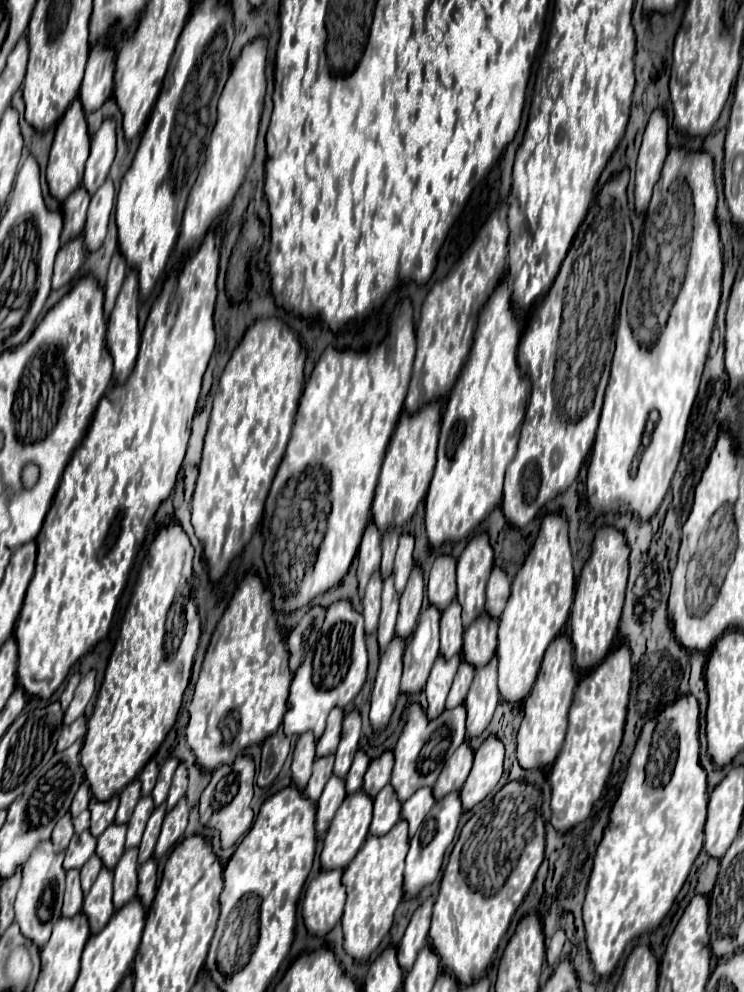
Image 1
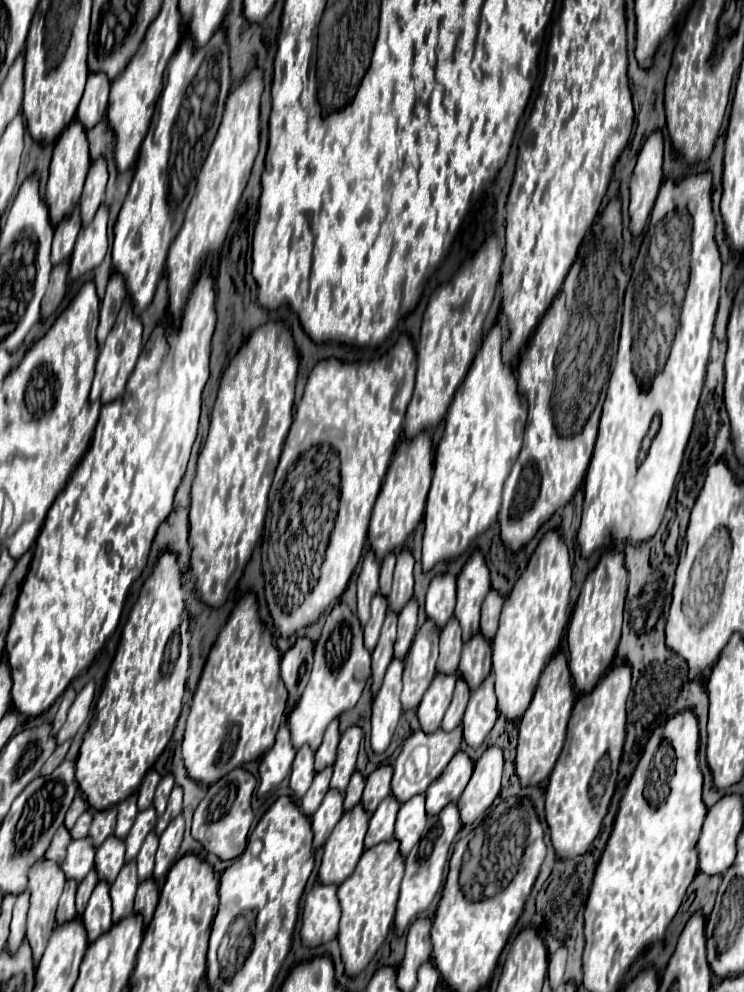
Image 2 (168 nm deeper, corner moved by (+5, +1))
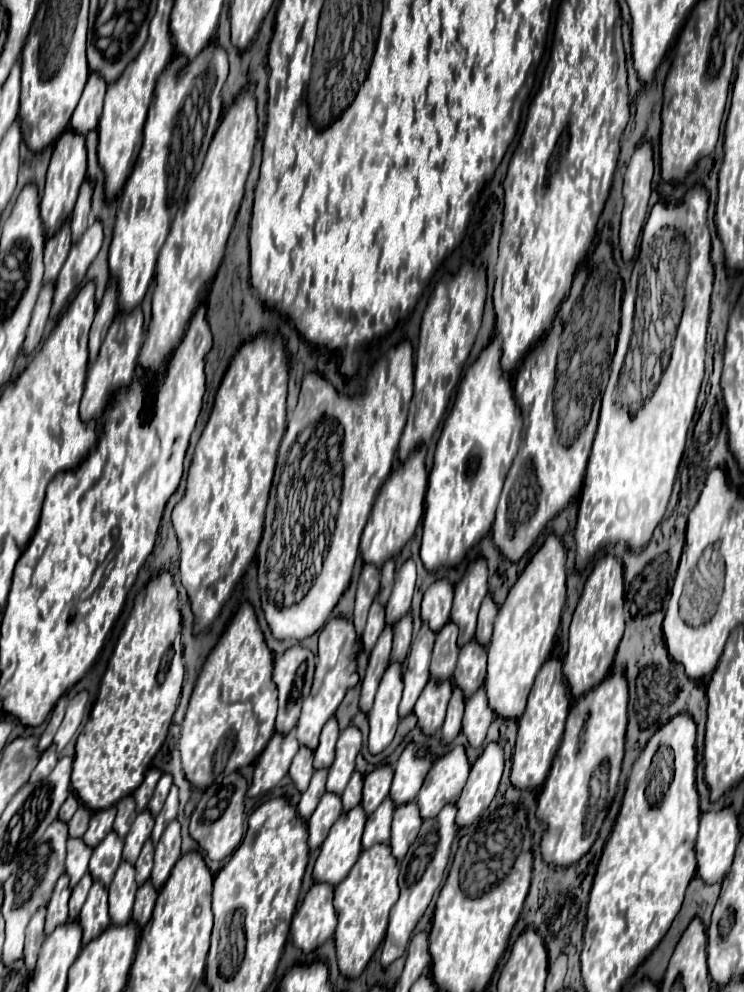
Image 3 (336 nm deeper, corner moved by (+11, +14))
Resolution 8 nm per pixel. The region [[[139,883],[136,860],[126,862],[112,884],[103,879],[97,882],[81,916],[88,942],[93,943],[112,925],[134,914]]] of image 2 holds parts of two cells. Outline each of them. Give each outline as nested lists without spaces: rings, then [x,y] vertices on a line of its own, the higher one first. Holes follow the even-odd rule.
[[[136,860],[126,862],[115,882],[110,884],[113,924],[134,914],[134,900],[139,883]]]
[[[100,879],[92,891],[81,920],[88,935],[88,942],[93,943],[100,935],[111,929],[112,902],[110,899],[110,884]]]

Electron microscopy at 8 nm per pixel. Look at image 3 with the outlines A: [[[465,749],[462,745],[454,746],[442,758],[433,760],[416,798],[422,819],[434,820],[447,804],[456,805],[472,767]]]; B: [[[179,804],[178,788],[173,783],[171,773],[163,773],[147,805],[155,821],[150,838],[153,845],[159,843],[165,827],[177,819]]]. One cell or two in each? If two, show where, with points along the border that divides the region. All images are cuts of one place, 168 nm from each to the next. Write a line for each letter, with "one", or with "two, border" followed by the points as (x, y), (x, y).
A: one
B: two, border (173, 784), (169, 788), (156, 817)

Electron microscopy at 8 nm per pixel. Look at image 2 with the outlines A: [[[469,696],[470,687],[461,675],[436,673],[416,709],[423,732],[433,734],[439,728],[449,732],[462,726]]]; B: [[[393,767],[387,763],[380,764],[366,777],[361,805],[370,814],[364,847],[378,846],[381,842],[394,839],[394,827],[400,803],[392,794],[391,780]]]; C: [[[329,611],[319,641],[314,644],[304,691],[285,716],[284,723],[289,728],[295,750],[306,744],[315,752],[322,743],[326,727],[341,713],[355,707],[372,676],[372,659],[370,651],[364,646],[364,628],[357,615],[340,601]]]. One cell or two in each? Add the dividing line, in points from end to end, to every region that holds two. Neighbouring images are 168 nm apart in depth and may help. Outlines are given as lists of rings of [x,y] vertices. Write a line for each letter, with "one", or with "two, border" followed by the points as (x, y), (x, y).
A: two, border (458, 675), (450, 702), (441, 720), (441, 727)
B: two, border (391, 794), (389, 793), (370, 814)
C: one

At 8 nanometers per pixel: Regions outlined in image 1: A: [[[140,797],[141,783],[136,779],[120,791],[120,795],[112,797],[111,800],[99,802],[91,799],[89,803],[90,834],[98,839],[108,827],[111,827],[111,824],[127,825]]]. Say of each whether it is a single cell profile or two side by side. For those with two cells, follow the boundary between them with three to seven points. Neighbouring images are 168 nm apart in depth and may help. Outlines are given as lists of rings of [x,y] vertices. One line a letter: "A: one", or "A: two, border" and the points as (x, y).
A: two, border (119, 795), (118, 806), (114, 816), (115, 822)

